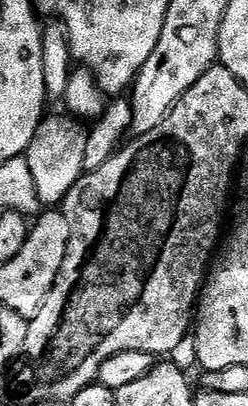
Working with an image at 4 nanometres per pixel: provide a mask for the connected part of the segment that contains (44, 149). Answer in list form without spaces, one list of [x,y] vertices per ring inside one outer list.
[[[43,115],[40,126],[36,126],[36,134],[24,153],[28,162],[28,170],[32,170],[32,182],[36,186],[39,205],[58,206],[76,186],[76,182],[86,172],[84,154],[88,154],[87,125],[83,121],[69,115]]]

